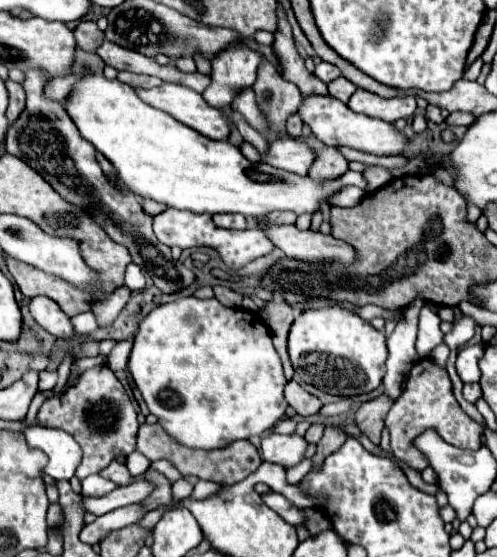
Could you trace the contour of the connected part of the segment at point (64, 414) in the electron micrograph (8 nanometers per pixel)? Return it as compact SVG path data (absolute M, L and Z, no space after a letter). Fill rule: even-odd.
M106 364L84 370L74 388L68 388L62 396L48 398L38 410L38 422L44 428L58 428L72 434L72 438L80 444L84 454L82 464L76 470L80 480L90 474L100 474L114 460L116 452L134 452L136 446L138 418L134 404Z

